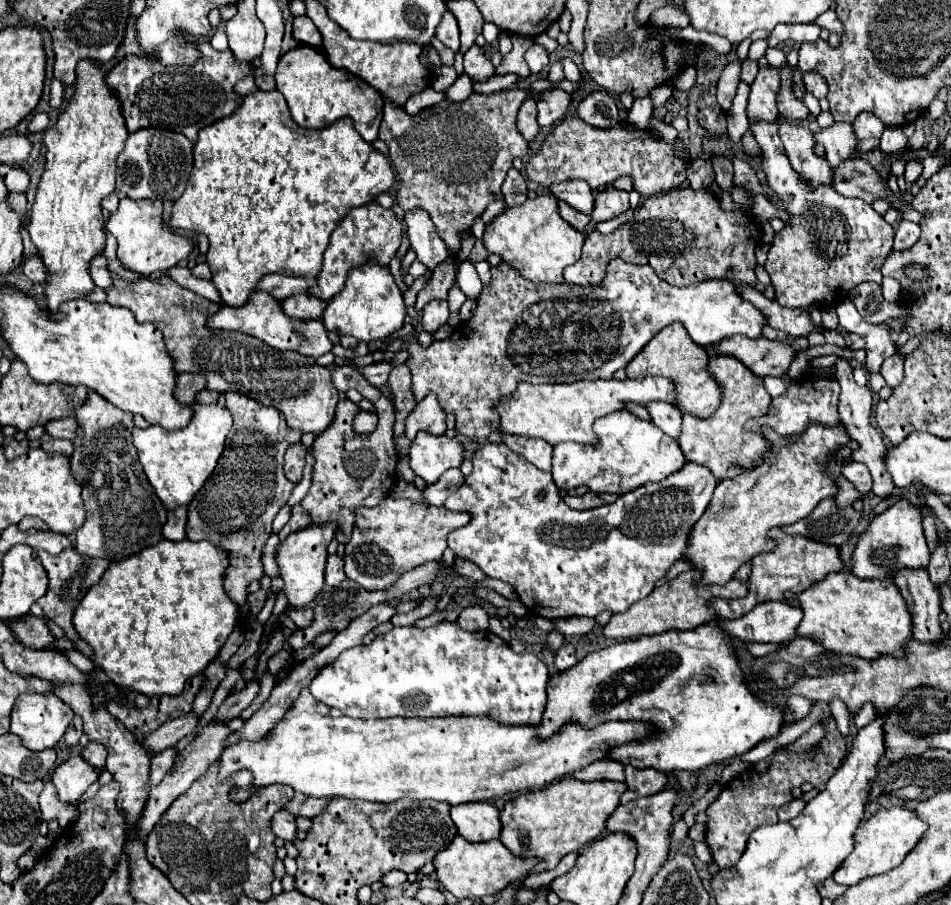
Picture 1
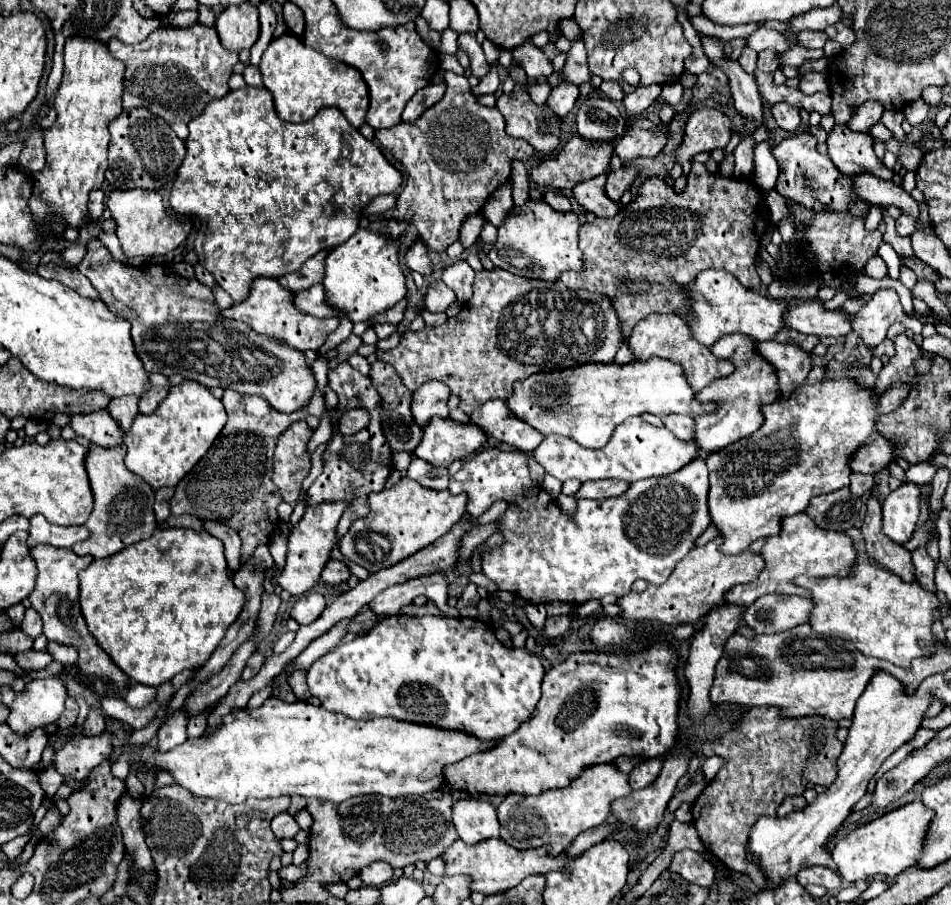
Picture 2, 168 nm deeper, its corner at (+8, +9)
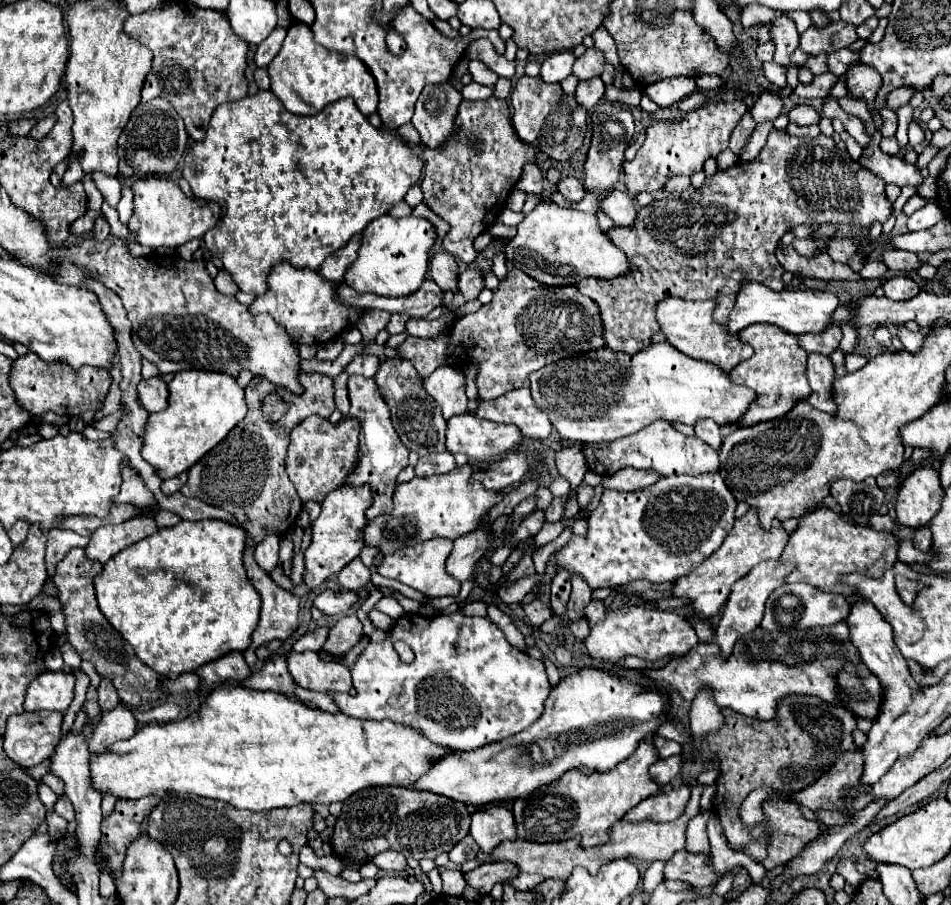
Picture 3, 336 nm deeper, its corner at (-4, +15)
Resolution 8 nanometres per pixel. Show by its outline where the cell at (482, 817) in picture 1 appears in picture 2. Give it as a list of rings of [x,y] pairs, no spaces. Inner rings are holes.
[[[467,797],[453,803],[453,823],[459,839],[467,845],[489,837],[499,837],[499,821],[495,807],[489,801]]]

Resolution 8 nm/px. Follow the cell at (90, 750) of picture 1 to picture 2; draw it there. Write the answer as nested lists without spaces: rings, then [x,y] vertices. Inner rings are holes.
[[[89,711],[83,723],[83,735],[101,735],[105,731],[105,715],[101,711]]]

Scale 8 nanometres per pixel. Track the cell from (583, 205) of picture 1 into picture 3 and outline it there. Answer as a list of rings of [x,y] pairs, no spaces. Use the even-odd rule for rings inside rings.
[[[609,191],[601,201],[603,213],[607,213],[617,227],[631,227],[637,221],[637,203],[625,191]]]

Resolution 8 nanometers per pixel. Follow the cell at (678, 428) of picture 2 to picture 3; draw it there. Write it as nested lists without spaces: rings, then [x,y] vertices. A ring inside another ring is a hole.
[[[703,419],[695,425],[695,435],[705,441],[707,445],[711,445],[715,451],[721,449],[721,427],[711,421],[711,419]]]

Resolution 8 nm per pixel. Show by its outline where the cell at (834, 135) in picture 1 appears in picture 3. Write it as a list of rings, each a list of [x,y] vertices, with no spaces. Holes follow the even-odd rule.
[[[875,131],[871,145],[863,151],[859,163],[867,169],[871,169],[875,175],[879,175],[885,183],[893,183],[899,187],[911,185],[911,187],[919,187],[923,183],[923,177],[917,169],[917,165],[911,165],[895,155],[885,155],[879,149],[879,141],[881,141],[881,133]]]

